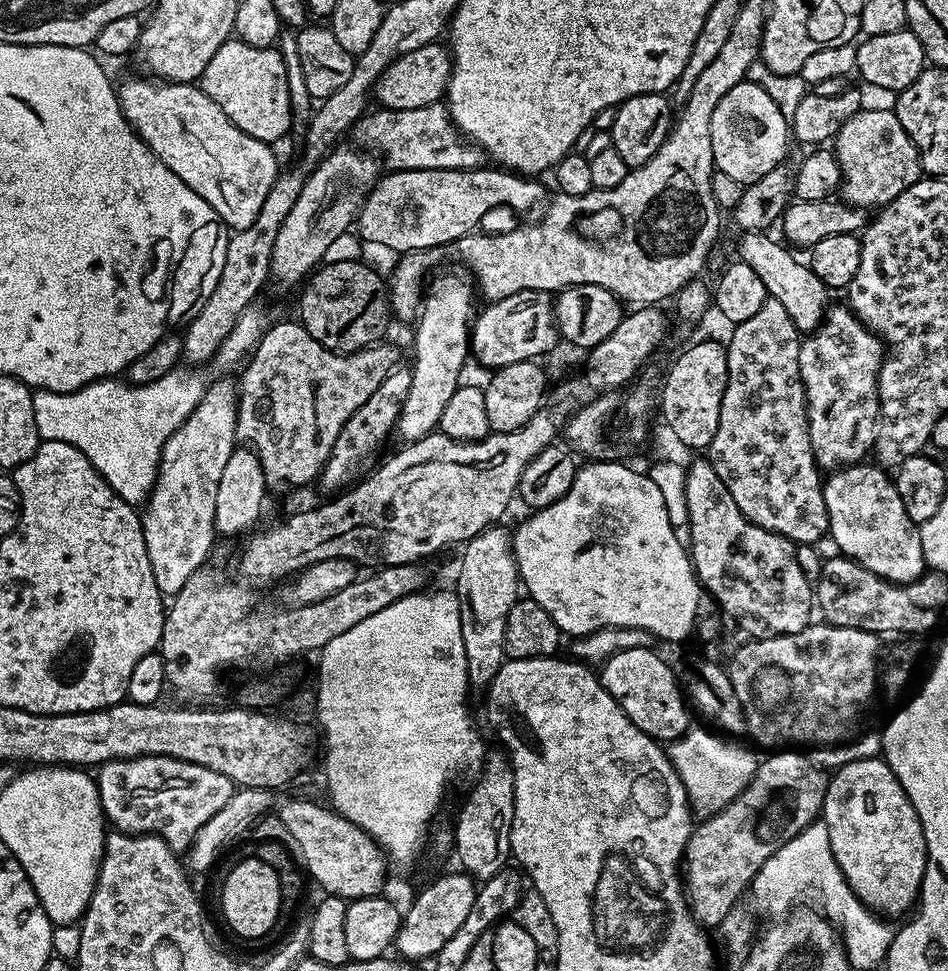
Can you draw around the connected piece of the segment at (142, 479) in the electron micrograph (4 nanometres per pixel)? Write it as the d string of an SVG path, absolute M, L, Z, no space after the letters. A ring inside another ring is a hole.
M177 366L170 374L158 378L158 382L149 384L129 384L120 378L105 378L87 384L73 392L46 392L36 390L32 393L34 402L34 422L38 426L41 441L57 440L70 442L102 474L102 478L127 504L140 506L148 499L156 481L156 472L160 469L160 455L174 430L190 418L190 414L204 397L206 379L203 371L192 366Z

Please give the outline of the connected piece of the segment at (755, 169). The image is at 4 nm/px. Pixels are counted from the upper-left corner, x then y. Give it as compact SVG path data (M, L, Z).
M745 80L732 87L718 106L711 119L711 142L714 149L714 166L736 182L753 184L774 166L785 161L790 141L790 122L764 88Z

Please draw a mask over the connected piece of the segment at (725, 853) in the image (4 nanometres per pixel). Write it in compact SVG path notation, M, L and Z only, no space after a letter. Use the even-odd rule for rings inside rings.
M776 750L759 761L756 773L745 788L729 804L713 816L701 819L693 827L688 838L688 849L682 861L682 879L693 916L705 929L712 930L733 915L732 907L740 895L749 891L758 870L790 838L794 838L806 826L817 823L824 811L824 795L828 789L829 773L812 762L811 755L800 750Z

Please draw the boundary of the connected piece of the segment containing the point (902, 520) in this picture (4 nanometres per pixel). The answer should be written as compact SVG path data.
M872 462L841 466L829 476L823 481L828 535L838 542L841 553L893 583L908 583L924 575L920 529L902 506L895 479Z

